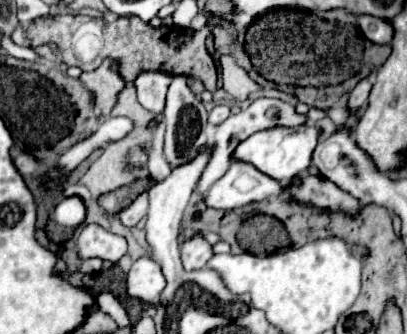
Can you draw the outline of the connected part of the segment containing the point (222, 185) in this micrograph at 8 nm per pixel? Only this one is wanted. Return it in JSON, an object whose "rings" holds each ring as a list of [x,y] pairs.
{"rings":[[[233,162],[231,168],[209,188],[203,202],[209,208],[233,210],[255,200],[265,200],[269,196],[281,194],[285,188],[259,172],[255,166],[245,162]]]}

